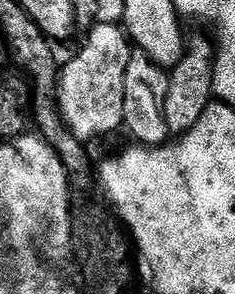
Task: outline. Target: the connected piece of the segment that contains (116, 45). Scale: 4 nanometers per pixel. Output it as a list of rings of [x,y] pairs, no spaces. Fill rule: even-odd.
[[[93,24],[78,55],[61,68],[56,89],[56,108],[65,127],[83,143],[123,126],[124,75],[132,58],[131,44],[117,25]],[[118,27],[118,28],[117,28]]]

